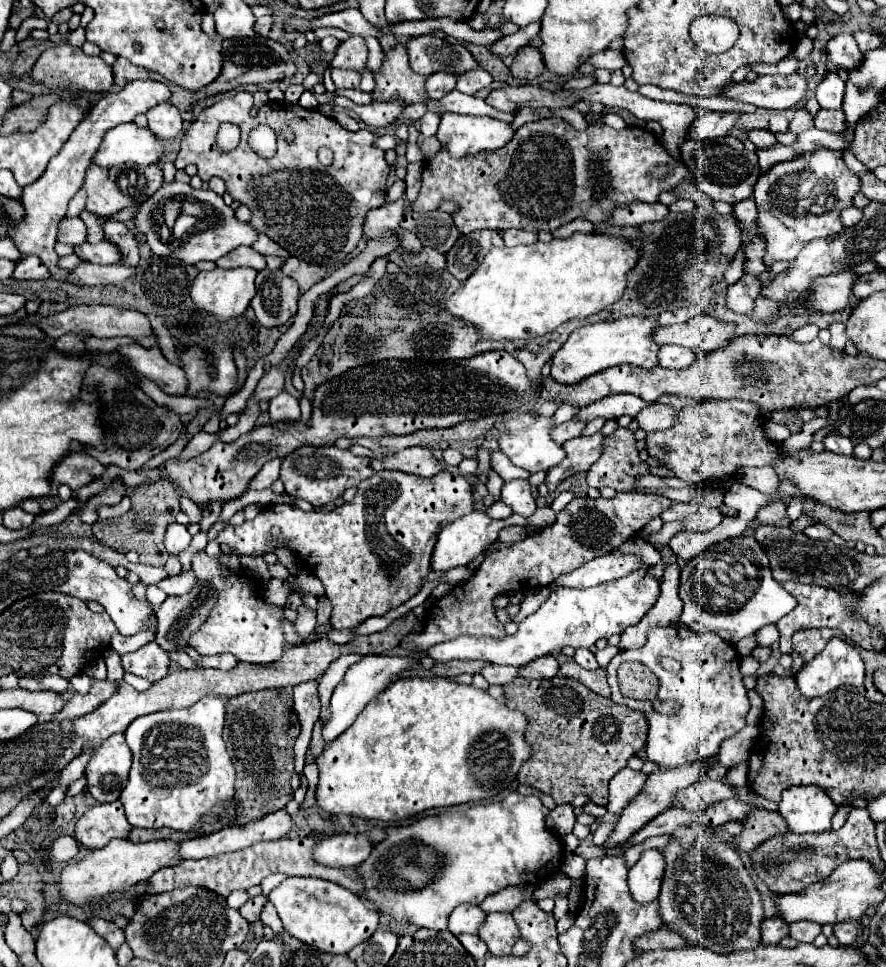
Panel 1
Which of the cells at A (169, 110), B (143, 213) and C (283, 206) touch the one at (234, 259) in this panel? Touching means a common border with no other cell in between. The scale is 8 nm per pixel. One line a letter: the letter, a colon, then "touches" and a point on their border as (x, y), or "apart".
A: apart
B: touches (232, 250)
C: apart

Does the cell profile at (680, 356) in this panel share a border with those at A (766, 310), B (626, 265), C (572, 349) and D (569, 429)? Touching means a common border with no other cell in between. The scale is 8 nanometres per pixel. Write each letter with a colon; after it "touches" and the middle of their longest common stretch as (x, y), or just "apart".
A: apart
B: apart
C: touches (657, 355)
D: apart

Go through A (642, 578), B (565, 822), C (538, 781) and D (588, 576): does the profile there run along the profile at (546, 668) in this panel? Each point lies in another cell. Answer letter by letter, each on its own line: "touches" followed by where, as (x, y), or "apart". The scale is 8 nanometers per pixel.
A: touches (534, 659)
B: apart
C: touches (537, 678)
D: apart

